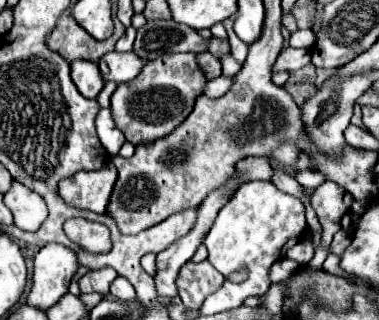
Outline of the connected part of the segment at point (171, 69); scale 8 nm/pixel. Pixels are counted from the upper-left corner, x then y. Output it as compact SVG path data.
M168 54L146 62L144 70L130 82L118 84L112 94L112 114L116 126L124 132L126 140L134 146L152 144L154 140L170 134L192 112L196 98L204 94L206 74L200 68L196 54Z

